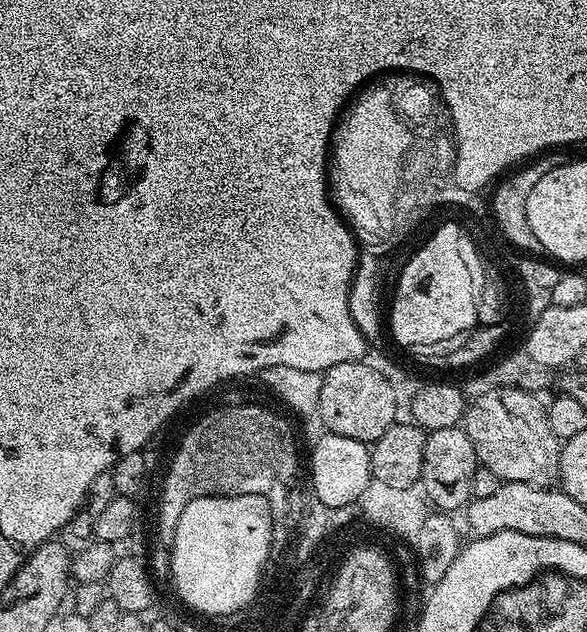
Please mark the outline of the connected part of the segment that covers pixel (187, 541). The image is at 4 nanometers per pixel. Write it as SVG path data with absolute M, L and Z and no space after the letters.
M211 495L210 497L198 497L182 509L182 517L178 517L177 531L174 533L171 551L171 582L176 582L176 589L188 605L194 605L197 612L209 613L212 609L231 609L240 607L240 602L247 598L256 588L256 570L262 566L267 551L272 545L271 511L263 495Z

